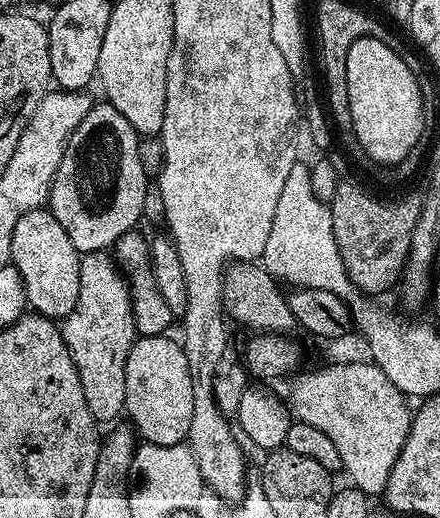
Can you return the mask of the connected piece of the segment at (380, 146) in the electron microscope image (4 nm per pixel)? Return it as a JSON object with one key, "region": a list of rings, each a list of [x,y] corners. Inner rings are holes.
{"region":[[[358,38],[348,51],[348,105],[352,137],[374,162],[393,168],[423,141],[424,103],[417,77],[396,52],[375,38]]]}

